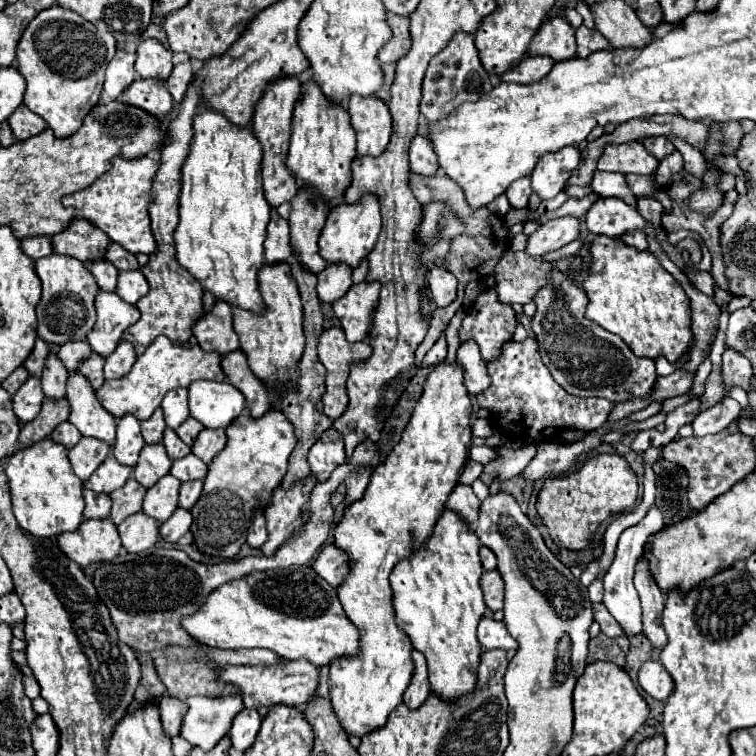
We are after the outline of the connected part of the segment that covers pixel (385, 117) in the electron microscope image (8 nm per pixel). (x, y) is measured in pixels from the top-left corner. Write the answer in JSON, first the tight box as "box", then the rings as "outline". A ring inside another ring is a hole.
{"box":[349,95,393,157],"outline":[[[353,95],[349,99],[349,117],[351,117],[351,125],[357,133],[357,153],[379,157],[385,151],[385,147],[389,145],[389,139],[393,133],[393,117],[389,113],[387,103],[381,101],[379,97],[363,99],[359,95]]]}

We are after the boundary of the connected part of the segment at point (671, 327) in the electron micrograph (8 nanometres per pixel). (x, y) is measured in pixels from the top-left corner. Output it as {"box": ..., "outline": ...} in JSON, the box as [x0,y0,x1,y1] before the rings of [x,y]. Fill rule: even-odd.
{"box":[583,237,693,363],"outline":[[[597,237],[591,245],[593,263],[583,283],[589,297],[587,319],[619,335],[635,355],[665,357],[675,363],[693,339],[691,301],[677,279],[661,267],[651,251],[635,251],[611,237]]]}

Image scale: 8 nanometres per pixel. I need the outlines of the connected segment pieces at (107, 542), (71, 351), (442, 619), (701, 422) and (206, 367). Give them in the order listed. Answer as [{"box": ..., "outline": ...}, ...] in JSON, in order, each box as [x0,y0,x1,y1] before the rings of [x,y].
[{"box":[57,519,121,567],"outline":[[[85,519],[77,531],[61,533],[57,545],[81,567],[87,567],[95,561],[113,561],[121,549],[121,537],[111,519]]]},{"box":[57,341,91,373],"outline":[[[71,341],[71,343],[61,345],[57,355],[65,363],[67,371],[73,373],[91,355],[91,347],[89,347],[87,341]]]},{"box":[391,485,487,703],"outline":[[[457,485],[445,503],[449,511],[443,511],[439,517],[429,541],[425,541],[425,545],[409,559],[403,559],[391,573],[393,607],[399,629],[405,631],[413,647],[425,655],[431,691],[437,697],[443,697],[445,703],[453,703],[455,699],[473,693],[483,651],[477,641],[477,623],[487,609],[479,585],[483,575],[479,557],[481,543],[471,527],[467,527],[475,525],[479,505],[481,501],[469,485]]]},{"box":[693,397,741,437],"outline":[[[725,397],[721,403],[717,403],[711,409],[705,409],[703,413],[697,415],[697,419],[693,421],[693,431],[695,437],[703,437],[709,433],[719,433],[723,431],[729,423],[733,423],[737,417],[741,415],[741,405],[731,399]]]},{"box":[97,337,225,421],"outline":[[[159,337],[147,347],[143,355],[137,357],[133,369],[123,379],[105,381],[103,387],[97,391],[97,399],[115,417],[123,417],[123,413],[133,413],[139,421],[143,421],[153,415],[167,391],[189,387],[197,379],[225,381],[225,375],[221,371],[221,355],[215,351],[203,351],[199,345],[185,347],[171,343],[167,337]]]}]

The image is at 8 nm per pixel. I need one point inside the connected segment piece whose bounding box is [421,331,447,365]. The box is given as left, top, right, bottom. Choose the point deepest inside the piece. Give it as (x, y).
(437, 353)

